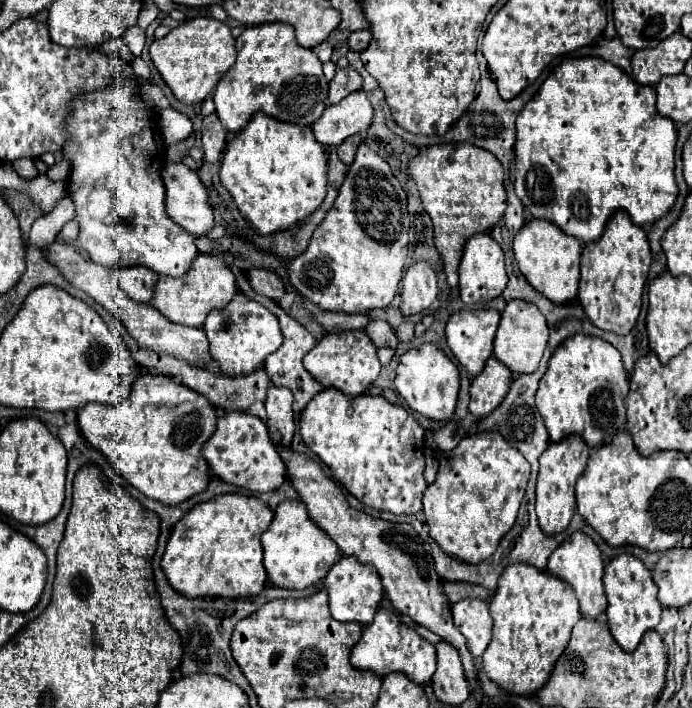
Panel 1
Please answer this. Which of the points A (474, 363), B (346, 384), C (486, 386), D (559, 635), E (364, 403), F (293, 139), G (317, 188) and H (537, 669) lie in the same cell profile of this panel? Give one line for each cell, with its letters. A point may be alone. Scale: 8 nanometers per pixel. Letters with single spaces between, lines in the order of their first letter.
A
B
C
D H
E
F G

